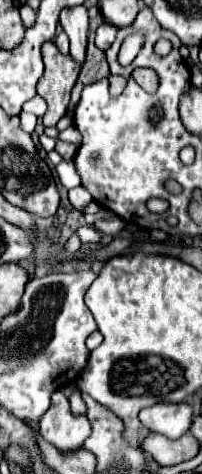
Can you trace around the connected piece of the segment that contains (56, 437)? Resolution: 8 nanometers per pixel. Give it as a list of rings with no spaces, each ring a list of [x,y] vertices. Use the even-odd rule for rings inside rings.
[[[57,390],[51,396],[49,410],[39,420],[39,432],[47,442],[57,446],[57,450],[69,452],[83,446],[85,438],[91,434],[91,424],[87,416],[75,416],[67,396]]]

